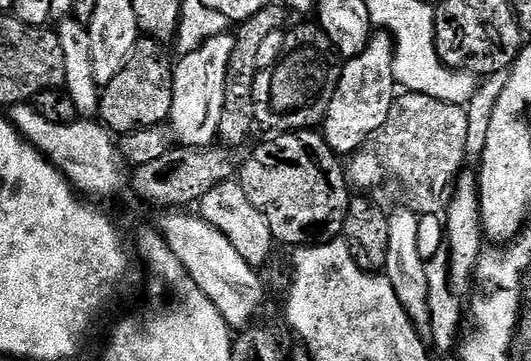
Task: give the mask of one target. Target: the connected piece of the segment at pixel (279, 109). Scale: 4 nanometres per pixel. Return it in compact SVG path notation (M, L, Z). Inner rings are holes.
M319 24L296 25L285 32L284 46L278 59L268 69L259 70L254 83L254 115L256 124L262 130L273 129L273 134L312 131L323 122L326 111L330 107L330 99L334 99L334 91L340 82L342 57L337 52L335 43L328 37Z

